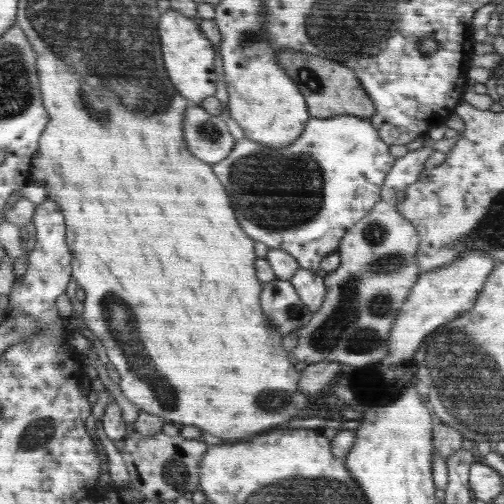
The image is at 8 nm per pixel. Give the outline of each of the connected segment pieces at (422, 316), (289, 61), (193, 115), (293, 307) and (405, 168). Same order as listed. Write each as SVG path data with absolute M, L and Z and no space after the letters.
M468 252L466 256L460 256L447 267L419 275L418 282L408 295L407 303L403 305L398 319L395 320L395 326L391 328L391 336L388 339L389 364L398 364L414 356L432 331L459 319L464 312L471 311L479 299L479 292L486 287L491 273L495 271L495 266L495 260L487 253Z
M282 50L277 57L280 65L288 68L288 76L292 76L292 80L296 80L300 88L304 88L304 96L308 96L307 107L312 108L312 118L327 119L332 116L348 115L363 117L364 120L370 121L376 114L375 103L363 88L354 69L338 64L334 60L292 50Z
M198 105L188 106L183 128L188 134L188 148L206 164L219 163L234 150L224 120Z
M275 279L264 288L264 311L284 335L298 332L310 322L312 313L303 304L298 290L288 280Z
M424 145L415 151L408 151L404 157L399 158L395 167L387 175L386 182L383 183L384 201L393 202L396 191L404 191L406 187L415 184L420 173L425 169L424 164L434 151L432 146Z

